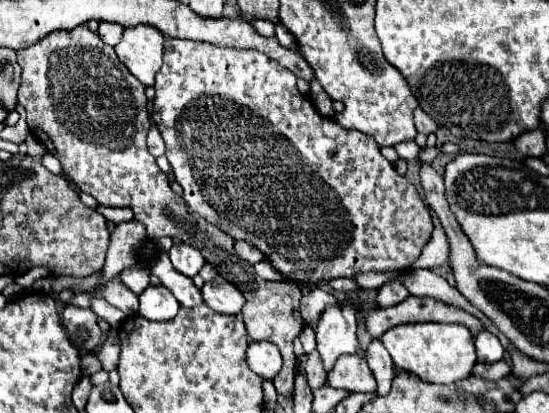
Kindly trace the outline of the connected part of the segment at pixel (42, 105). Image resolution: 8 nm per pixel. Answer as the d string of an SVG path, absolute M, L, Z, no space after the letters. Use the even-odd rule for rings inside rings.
M87 26L51 32L39 44L17 52L17 60L23 68L19 104L27 112L27 126L59 158L63 174L101 206L133 208L135 220L147 228L151 240L171 236L195 246L209 264L217 266L217 272L247 298L241 316L249 338L269 340L279 346L283 368L273 378L273 386L281 396L293 396L297 370L293 340L305 326L299 312L301 288L295 282L267 282L255 276L253 266L235 256L235 240L191 212L185 200L169 188L167 176L159 170L145 144L151 128L145 86L127 70L115 50ZM77 88L81 94L77 94Z

